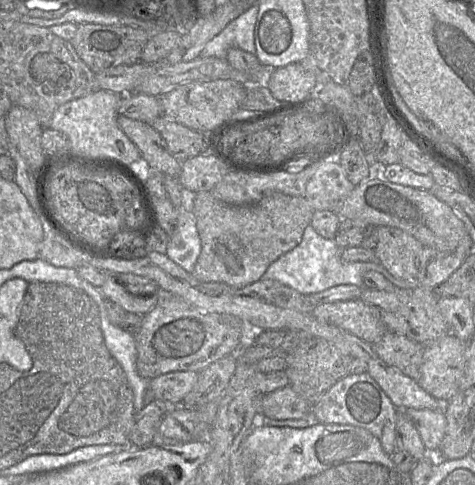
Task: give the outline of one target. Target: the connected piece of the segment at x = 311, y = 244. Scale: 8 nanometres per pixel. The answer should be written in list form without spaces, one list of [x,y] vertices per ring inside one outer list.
[[[309,224],[305,228],[300,244],[272,262],[262,279],[279,281],[302,295],[322,292],[338,285],[364,287],[364,274],[370,270],[380,272],[393,285],[401,289],[412,289],[420,286],[419,282],[408,282],[394,277],[379,262],[347,262],[342,259],[341,252],[342,248],[338,246],[335,239],[323,238]]]

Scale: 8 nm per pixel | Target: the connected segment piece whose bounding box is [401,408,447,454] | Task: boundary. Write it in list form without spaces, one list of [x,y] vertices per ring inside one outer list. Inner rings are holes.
[[[403,408],[402,412],[417,429],[429,454],[437,454],[446,430],[446,417],[441,410]]]

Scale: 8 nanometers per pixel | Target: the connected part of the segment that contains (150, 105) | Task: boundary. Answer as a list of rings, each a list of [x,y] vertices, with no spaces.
[[[138,92],[126,94],[123,95],[118,115],[152,125],[161,116],[161,104],[158,97]]]

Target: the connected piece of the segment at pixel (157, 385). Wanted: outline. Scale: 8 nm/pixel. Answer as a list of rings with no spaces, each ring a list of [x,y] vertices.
[[[176,371],[148,380],[148,387],[154,394],[154,400],[166,405],[179,405],[193,389],[198,380],[198,372]]]

